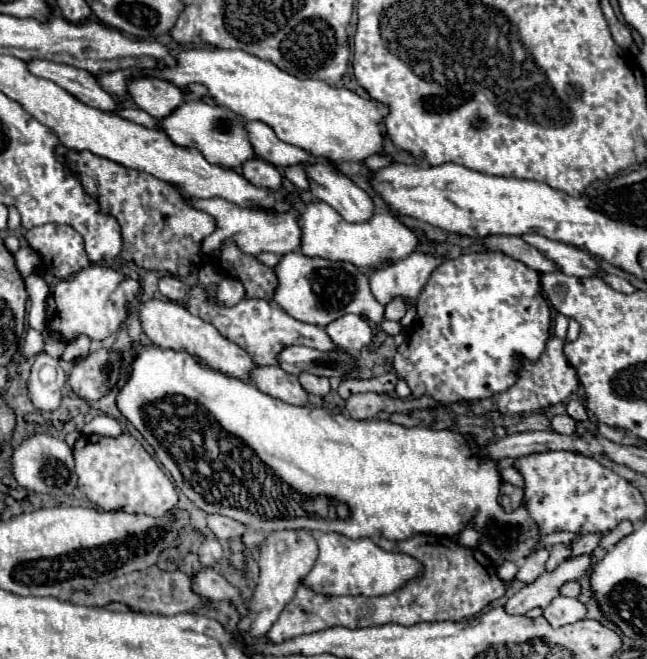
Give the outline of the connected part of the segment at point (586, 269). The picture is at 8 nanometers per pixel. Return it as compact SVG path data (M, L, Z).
M523 235L525 243L539 249L547 259L551 259L561 273L575 275L575 277L593 277L599 273L595 257L585 253L583 249L577 249L573 245L565 245L559 241L551 241L543 235Z

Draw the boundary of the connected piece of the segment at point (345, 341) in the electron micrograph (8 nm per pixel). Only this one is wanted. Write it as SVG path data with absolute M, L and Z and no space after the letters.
M343 315L335 319L335 323L329 323L325 333L339 349L345 349L353 355L357 355L373 341L373 331L369 323L361 319L361 315Z

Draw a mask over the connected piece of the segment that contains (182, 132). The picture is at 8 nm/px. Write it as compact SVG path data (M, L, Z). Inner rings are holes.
M185 101L181 107L177 107L167 119L159 121L161 129L169 135L169 139L181 147L195 147L201 151L201 155L219 167L239 167L245 161L255 157L253 145L247 135L247 121L241 115L235 115L229 109L207 105L201 101Z

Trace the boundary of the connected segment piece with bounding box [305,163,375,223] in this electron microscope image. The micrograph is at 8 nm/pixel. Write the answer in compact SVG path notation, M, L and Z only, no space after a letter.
M307 165L307 177L311 181L311 193L331 205L345 221L365 223L375 215L371 197L359 189L349 177L339 173L333 165Z

